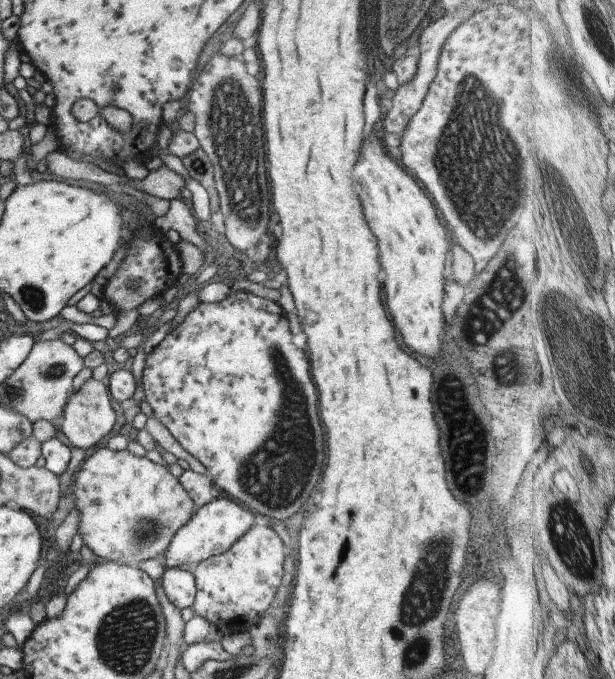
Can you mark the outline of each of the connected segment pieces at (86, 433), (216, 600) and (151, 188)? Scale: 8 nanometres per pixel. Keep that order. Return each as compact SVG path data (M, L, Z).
M93 378L85 380L75 392L68 395L59 418L59 428L67 438L69 446L75 446L84 452L87 450L91 452L91 448L95 448L97 442L109 434L113 424L115 424L115 413L111 407L109 395L107 395L107 388L101 381Z
M252 525L225 552L209 557L191 568L195 581L195 596L191 604L193 614L206 619L219 631L246 631L273 608L277 588L285 581L283 561L283 544L275 530L271 526Z
M161 164L154 171L149 171L143 180L134 181L134 184L141 192L165 200L178 198L180 189L185 186L183 178L165 164Z

